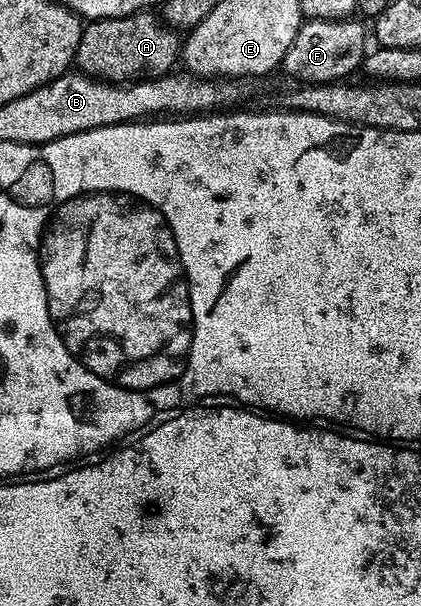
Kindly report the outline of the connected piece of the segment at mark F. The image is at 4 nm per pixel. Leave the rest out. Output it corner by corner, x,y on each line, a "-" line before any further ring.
357,18
349,19
306,19
302,28
298,31
296,41
288,49
284,60
284,71
287,71
297,82
302,85
307,84
337,84
345,80
345,75
350,75
354,70
363,66
368,54
366,47
366,35
368,39
368,27
362,23
357,23

